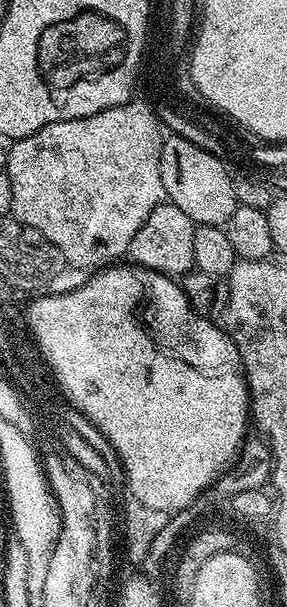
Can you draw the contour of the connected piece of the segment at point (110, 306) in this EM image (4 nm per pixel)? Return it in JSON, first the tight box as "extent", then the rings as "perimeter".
{"extent":[28,267,251,509],"perimeter":[[[106,267],[101,271],[95,272],[92,279],[86,279],[81,285],[86,288],[86,293],[82,293],[82,303],[86,297],[86,309],[80,309],[80,295],[74,305],[74,309],[64,309],[68,303],[53,301],[50,296],[42,295],[30,302],[28,308],[28,328],[29,336],[36,343],[42,344],[47,357],[52,360],[47,365],[50,373],[58,385],[58,392],[69,402],[72,409],[78,410],[90,421],[91,426],[106,437],[106,441],[111,445],[116,457],[122,460],[121,468],[130,472],[125,482],[133,482],[134,490],[137,490],[138,497],[145,501],[147,505],[162,506],[163,509],[170,506],[180,506],[183,503],[192,503],[199,500],[200,495],[210,484],[219,480],[220,474],[235,460],[234,445],[239,445],[238,437],[245,440],[248,436],[248,418],[251,416],[250,395],[246,388],[246,382],[239,375],[225,375],[219,378],[208,374],[202,374],[200,371],[192,368],[188,363],[179,360],[177,356],[169,352],[161,353],[154,346],[155,338],[144,328],[139,314],[130,315],[130,310],[138,311],[138,306],[134,303],[134,292],[138,293],[138,285],[134,285],[134,278],[130,274],[123,273],[120,267]]]}

